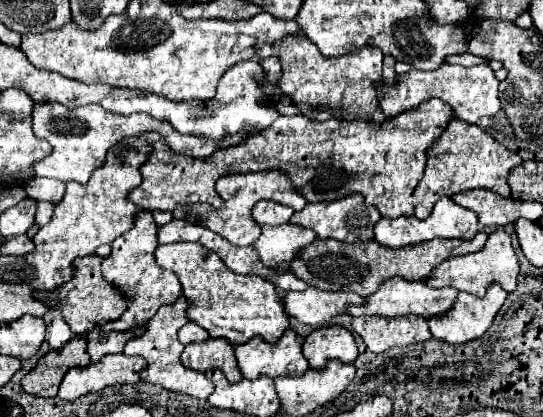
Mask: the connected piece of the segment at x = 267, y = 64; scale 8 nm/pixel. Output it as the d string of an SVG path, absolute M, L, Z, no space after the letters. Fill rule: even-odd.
M276 57L262 59L262 67L264 71L268 71L268 75L272 75L272 87L276 87L276 79L280 79L280 59Z

